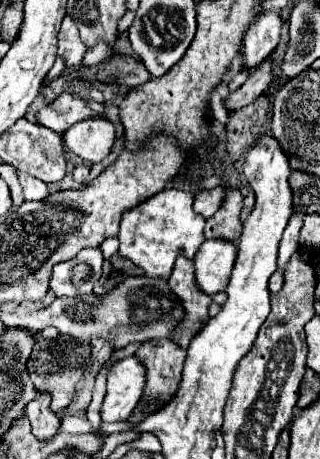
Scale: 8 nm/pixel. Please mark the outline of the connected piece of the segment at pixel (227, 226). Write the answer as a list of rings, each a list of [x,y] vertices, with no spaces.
[[[236,188],[224,190],[224,202],[220,204],[218,212],[206,220],[204,236],[206,238],[224,238],[224,240],[238,240],[242,232],[240,222],[242,210],[242,194]]]

